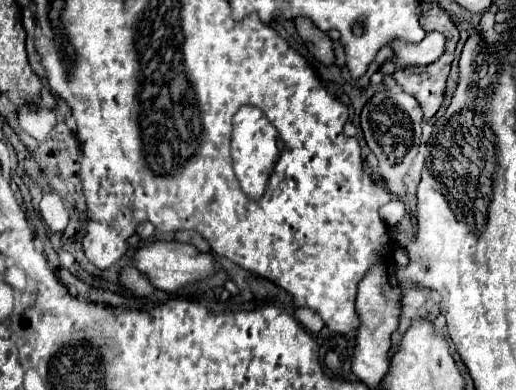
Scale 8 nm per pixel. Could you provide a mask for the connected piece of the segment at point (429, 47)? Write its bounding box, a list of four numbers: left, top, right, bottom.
[381,31,445,75]

